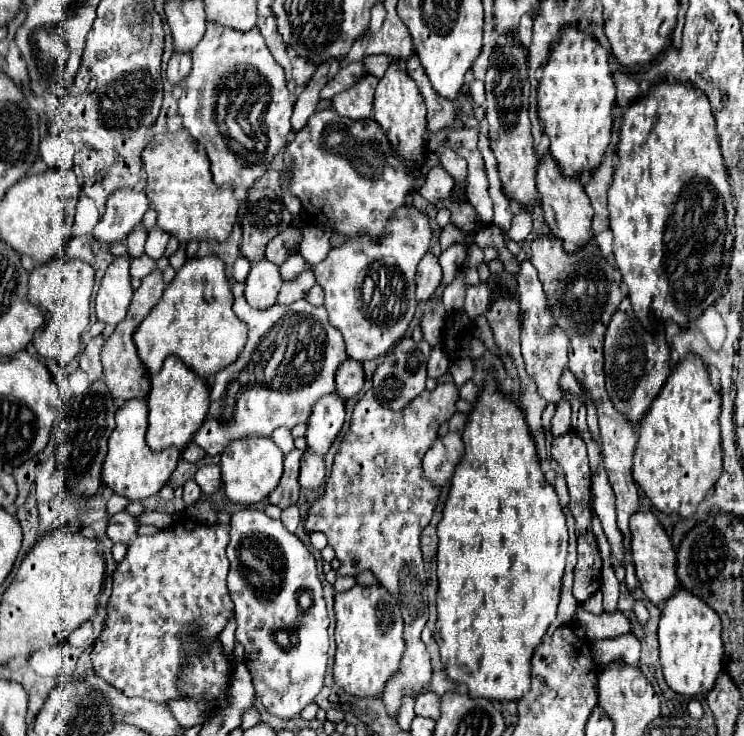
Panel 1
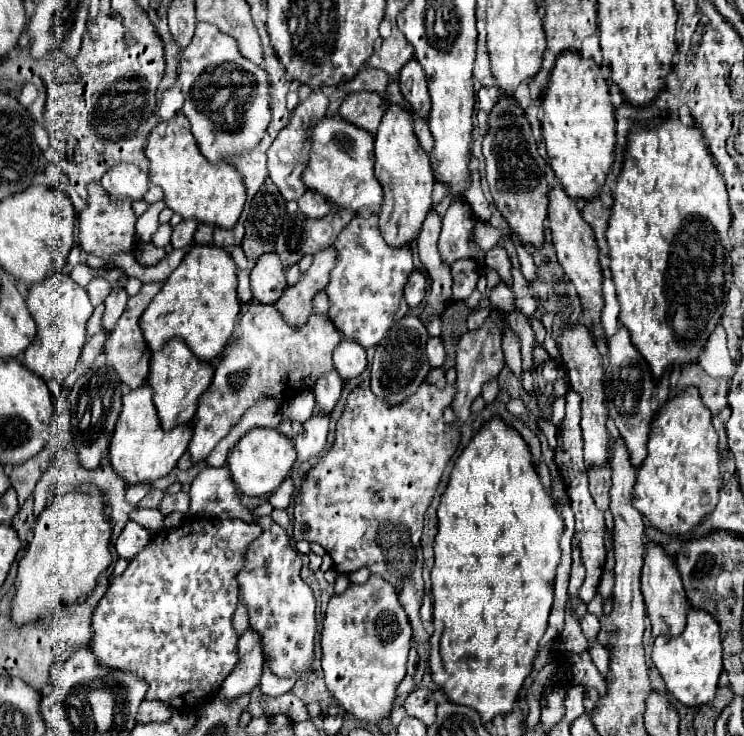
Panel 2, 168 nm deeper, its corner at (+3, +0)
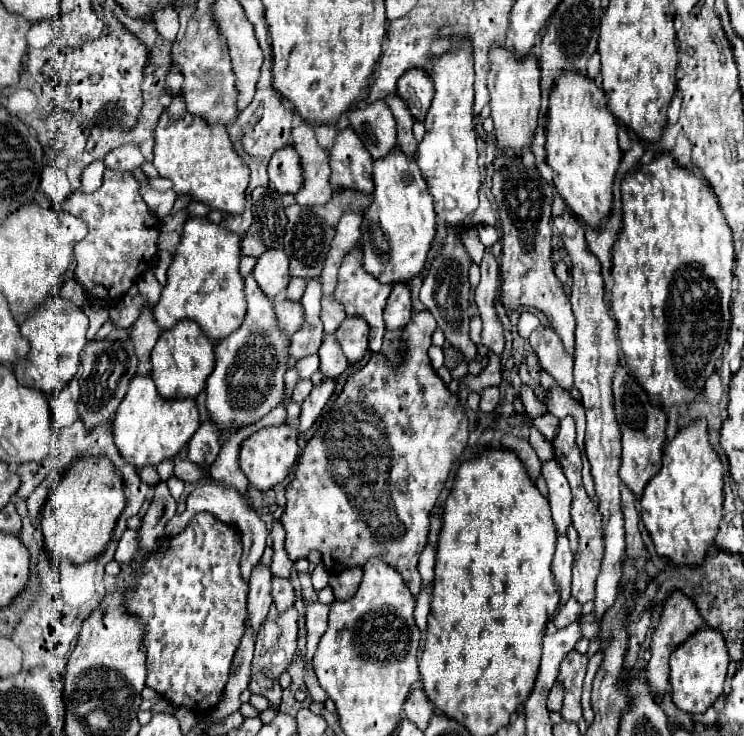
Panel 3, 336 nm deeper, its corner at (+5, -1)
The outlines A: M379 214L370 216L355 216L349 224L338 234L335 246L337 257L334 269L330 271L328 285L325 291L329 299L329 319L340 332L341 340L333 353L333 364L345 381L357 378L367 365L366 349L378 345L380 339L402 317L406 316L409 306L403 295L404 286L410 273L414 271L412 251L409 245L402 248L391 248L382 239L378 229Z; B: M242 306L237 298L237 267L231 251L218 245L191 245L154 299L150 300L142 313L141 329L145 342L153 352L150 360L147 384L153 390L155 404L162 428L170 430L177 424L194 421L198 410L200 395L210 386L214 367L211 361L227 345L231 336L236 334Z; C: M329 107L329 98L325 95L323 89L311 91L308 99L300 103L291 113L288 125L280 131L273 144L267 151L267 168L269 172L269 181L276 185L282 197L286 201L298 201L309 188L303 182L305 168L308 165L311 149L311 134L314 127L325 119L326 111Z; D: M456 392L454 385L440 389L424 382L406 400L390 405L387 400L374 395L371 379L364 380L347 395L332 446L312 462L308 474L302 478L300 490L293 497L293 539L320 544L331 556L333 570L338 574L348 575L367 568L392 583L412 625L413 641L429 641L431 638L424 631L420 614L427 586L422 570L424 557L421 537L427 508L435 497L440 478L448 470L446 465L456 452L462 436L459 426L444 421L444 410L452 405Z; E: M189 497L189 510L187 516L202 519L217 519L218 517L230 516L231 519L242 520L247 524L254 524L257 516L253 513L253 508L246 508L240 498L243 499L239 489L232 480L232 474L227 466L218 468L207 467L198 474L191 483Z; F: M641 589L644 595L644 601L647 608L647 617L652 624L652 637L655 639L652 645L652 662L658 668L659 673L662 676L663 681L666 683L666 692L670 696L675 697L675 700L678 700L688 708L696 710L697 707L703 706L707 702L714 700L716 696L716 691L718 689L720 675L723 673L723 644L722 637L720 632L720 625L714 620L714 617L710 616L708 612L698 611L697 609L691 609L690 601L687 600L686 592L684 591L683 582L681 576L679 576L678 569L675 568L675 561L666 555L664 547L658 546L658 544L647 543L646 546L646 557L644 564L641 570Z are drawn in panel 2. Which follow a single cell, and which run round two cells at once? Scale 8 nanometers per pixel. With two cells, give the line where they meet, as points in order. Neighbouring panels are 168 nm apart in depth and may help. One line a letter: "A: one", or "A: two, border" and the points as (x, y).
A: two, border (341, 337), (352, 337), (365, 349)
B: two, border (153, 352), (169, 338), (178, 336), (197, 357), (210, 362)
C: one
D: one
E: one
F: two, border (691, 609), (687, 613), (685, 627), (680, 633), (668, 638), (659, 635), (655, 639)

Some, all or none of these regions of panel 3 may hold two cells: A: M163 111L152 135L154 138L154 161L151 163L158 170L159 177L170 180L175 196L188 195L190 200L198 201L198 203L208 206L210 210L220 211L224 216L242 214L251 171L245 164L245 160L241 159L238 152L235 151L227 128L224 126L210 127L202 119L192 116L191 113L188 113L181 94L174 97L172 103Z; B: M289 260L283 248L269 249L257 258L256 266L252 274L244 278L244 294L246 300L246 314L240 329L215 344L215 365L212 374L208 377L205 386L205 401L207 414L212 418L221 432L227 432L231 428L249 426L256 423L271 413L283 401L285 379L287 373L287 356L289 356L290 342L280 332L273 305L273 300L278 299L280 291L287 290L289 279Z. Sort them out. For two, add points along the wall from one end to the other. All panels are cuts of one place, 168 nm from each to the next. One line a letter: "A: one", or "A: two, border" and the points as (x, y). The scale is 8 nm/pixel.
A: one
B: two, border (252, 274), (259, 288), (272, 300)

